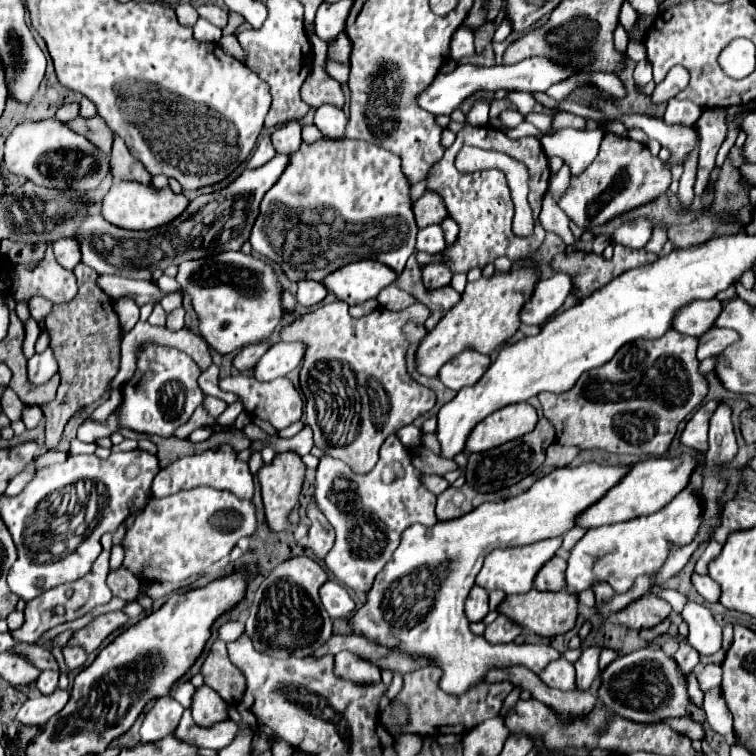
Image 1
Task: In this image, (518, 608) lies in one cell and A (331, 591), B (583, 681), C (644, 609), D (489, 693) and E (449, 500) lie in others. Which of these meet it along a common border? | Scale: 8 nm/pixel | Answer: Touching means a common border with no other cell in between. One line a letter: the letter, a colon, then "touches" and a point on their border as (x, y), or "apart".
A: apart
B: apart
C: apart
D: apart
E: apart

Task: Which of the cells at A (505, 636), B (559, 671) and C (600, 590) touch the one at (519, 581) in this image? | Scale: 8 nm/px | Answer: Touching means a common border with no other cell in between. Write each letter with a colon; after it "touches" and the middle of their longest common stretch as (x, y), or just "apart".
A: apart
B: apart
C: apart

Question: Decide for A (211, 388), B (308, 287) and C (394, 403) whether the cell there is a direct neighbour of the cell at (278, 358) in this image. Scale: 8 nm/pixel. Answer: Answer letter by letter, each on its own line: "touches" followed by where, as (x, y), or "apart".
A: apart
B: apart
C: touches (297, 341)

